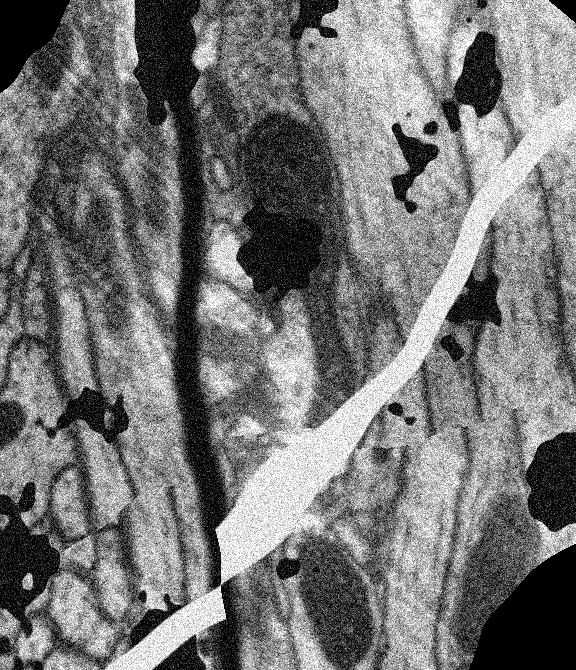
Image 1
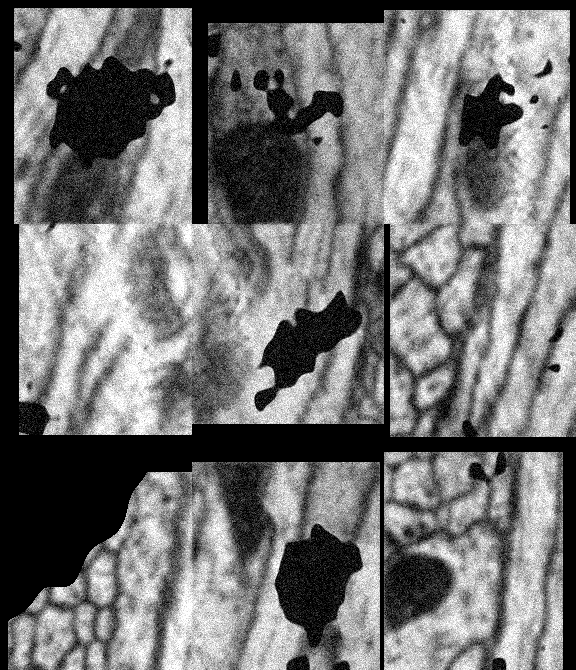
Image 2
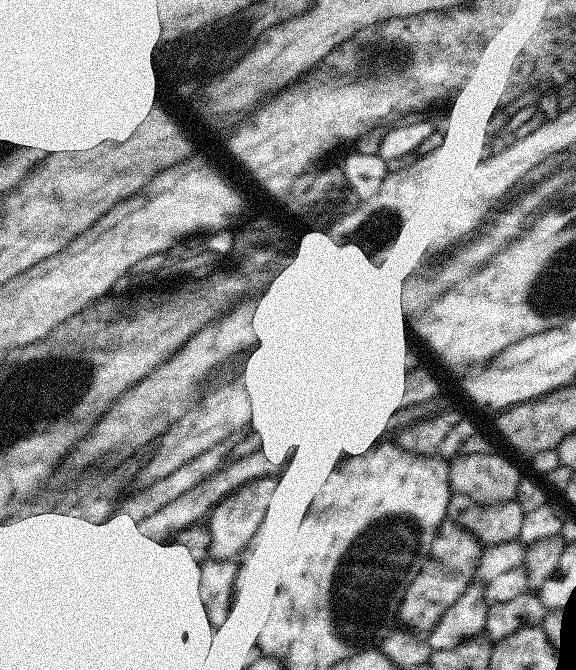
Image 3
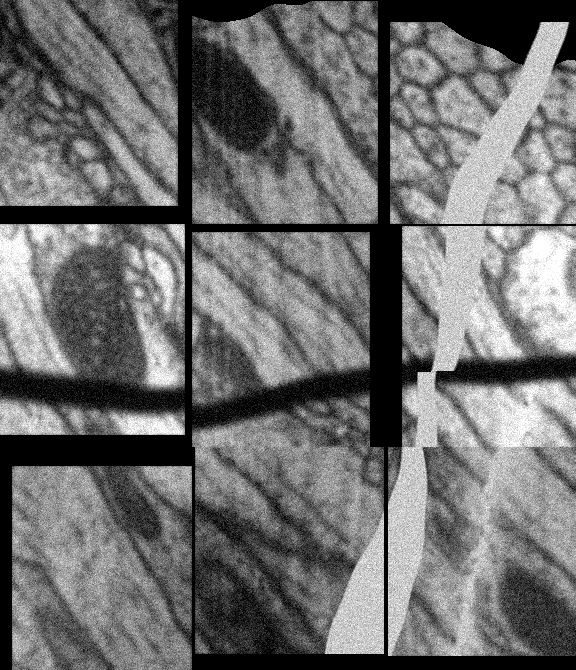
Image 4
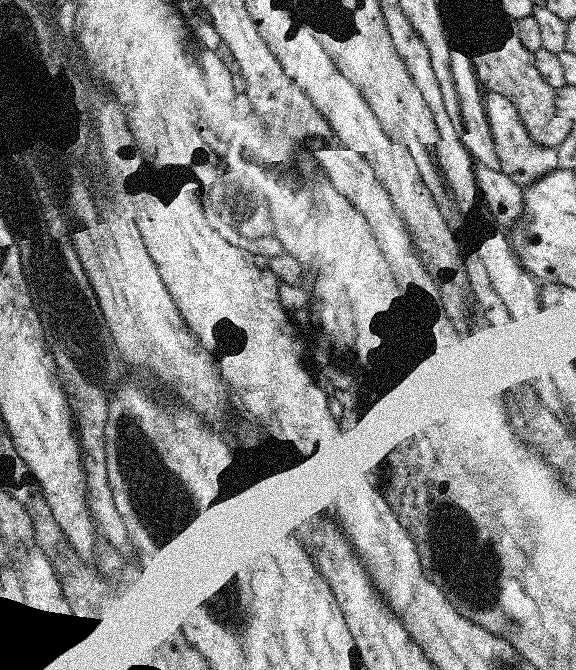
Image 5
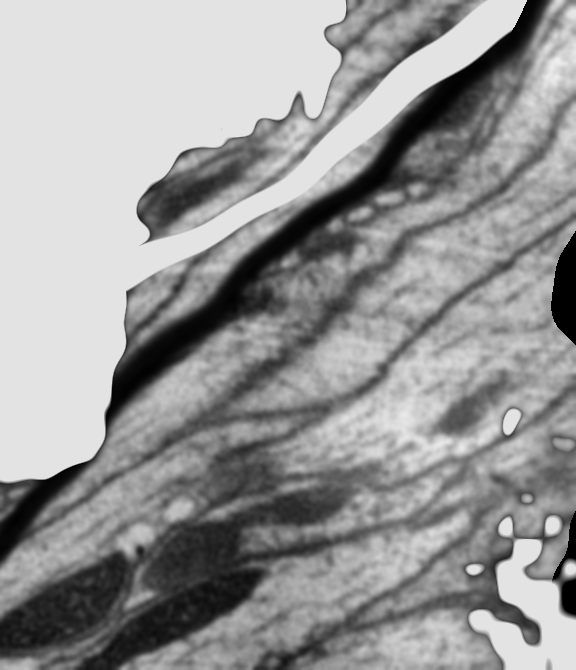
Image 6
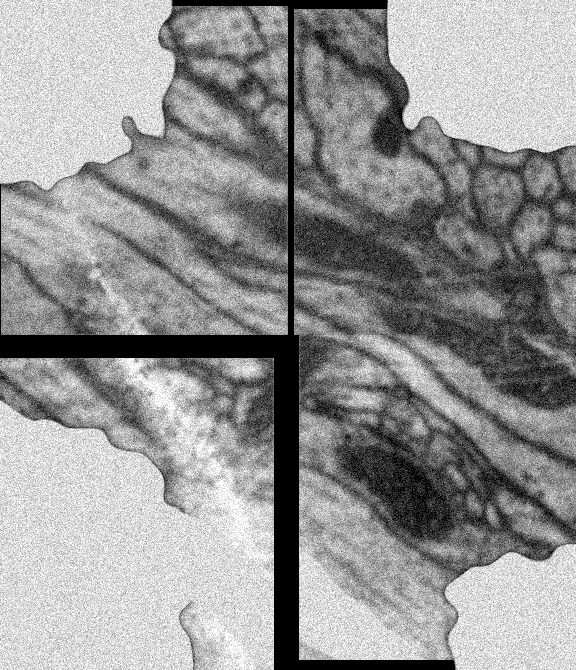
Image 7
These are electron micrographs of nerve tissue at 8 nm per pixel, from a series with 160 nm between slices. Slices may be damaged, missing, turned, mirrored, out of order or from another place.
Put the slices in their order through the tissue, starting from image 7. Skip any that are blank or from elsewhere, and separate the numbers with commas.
7, 1, 2, 4, 3, 5, 6

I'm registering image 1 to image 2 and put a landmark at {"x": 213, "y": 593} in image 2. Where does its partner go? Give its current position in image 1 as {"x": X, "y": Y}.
{"x": 298, "y": 348}

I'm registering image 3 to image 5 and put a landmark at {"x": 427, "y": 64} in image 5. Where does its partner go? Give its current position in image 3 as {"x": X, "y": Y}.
{"x": 488, "y": 380}

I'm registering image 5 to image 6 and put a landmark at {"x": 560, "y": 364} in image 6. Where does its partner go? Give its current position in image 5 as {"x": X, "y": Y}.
{"x": 212, "y": 617}

